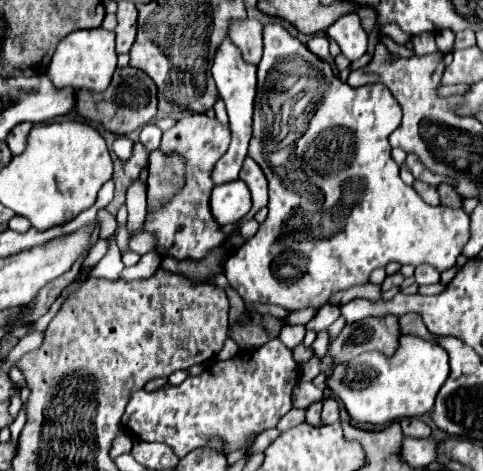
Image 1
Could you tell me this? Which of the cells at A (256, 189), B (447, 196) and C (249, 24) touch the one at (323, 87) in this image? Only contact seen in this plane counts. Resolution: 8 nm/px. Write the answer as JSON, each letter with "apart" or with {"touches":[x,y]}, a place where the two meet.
{"A":{"touches":[263,175]},"B":{"touches":[451,206]},"C":{"touches":[262,44]}}

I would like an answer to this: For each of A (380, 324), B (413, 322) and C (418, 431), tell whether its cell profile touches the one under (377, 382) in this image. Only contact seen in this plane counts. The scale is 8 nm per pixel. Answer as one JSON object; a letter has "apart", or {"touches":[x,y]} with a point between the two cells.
{"A":{"touches":[372,351]},"B":{"touches":[418,336]},"C":{"touches":[406,417]}}

